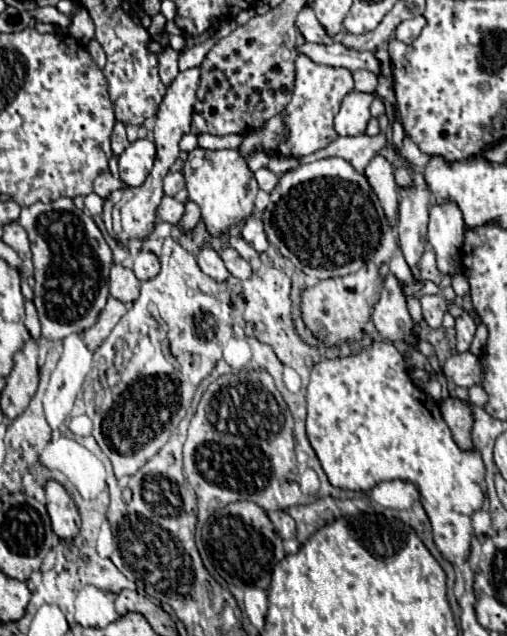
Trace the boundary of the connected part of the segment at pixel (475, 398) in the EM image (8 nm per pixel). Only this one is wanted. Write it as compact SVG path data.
M473 385L473 387L469 389L469 401L471 401L473 405L477 405L477 407L483 407L485 401L487 401L485 389L483 389L481 385Z

